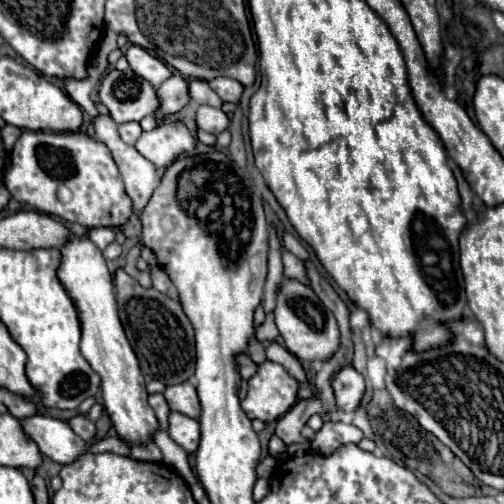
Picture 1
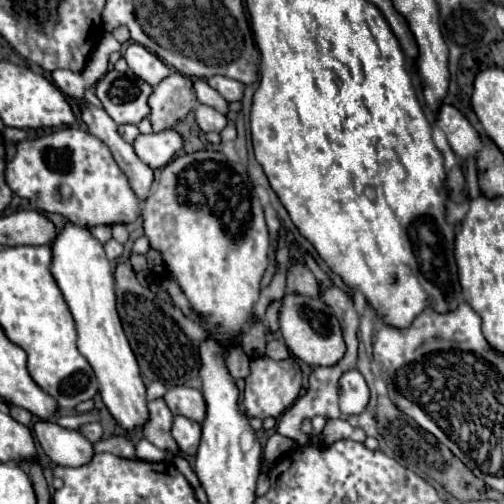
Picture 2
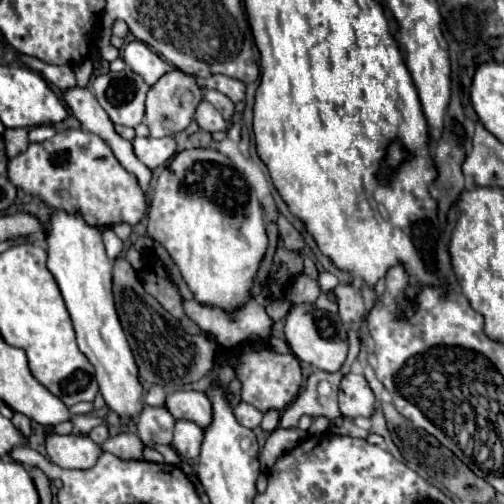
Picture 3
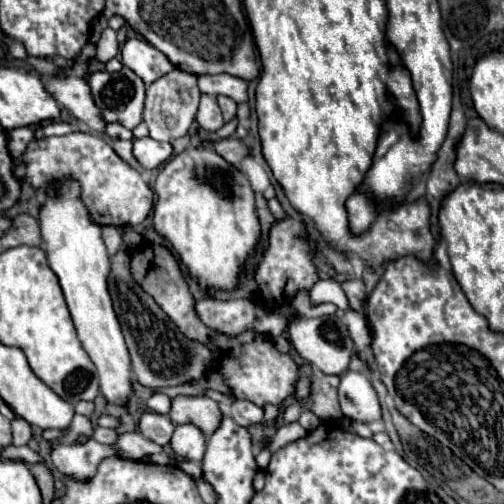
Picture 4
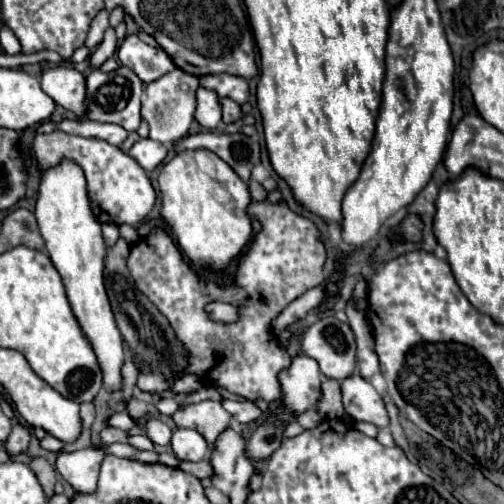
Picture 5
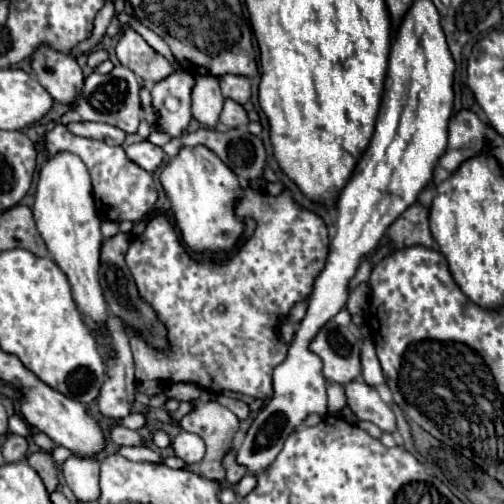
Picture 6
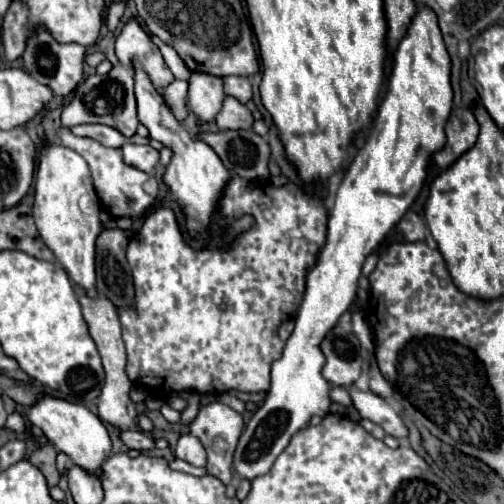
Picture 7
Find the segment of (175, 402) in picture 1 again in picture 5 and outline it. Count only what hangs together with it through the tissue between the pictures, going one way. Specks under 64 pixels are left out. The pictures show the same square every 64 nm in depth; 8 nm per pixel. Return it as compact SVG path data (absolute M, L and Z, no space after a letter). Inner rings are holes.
M202 400L196 404L182 404L172 416L178 428L192 428L198 430L210 448L214 446L216 436L230 426L230 414L222 408L220 402Z

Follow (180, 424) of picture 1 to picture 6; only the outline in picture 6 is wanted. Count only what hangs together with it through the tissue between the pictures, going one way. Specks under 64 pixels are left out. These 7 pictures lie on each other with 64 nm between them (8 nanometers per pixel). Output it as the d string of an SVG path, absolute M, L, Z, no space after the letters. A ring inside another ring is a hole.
M180 432L174 440L172 440L172 448L176 452L178 458L182 458L186 464L192 462L200 462L204 458L204 440L192 432Z

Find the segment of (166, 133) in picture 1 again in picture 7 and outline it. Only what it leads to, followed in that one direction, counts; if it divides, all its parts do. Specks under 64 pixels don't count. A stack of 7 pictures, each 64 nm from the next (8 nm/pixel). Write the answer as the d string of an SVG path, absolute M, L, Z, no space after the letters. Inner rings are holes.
M126 142L122 146L122 152L124 152L124 162L130 164L130 166L136 166L148 174L154 172L154 166L158 164L160 160L160 152L152 146L140 146L140 144L130 144Z

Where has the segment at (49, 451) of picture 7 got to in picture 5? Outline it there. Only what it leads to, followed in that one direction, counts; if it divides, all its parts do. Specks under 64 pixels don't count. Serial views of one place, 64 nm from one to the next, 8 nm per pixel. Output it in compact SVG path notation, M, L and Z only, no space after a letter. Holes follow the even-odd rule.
M32 458L30 460L30 468L36 474L46 498L54 496L54 484L56 484L56 472L54 468L44 460L44 458Z

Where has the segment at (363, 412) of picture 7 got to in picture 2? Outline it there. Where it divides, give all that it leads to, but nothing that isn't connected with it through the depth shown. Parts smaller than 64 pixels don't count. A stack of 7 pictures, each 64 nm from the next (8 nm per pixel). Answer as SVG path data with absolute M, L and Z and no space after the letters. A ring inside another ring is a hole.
M358 370L344 372L338 382L338 396L340 396L340 410L344 416L360 414L370 398L370 390L364 382L364 376Z

